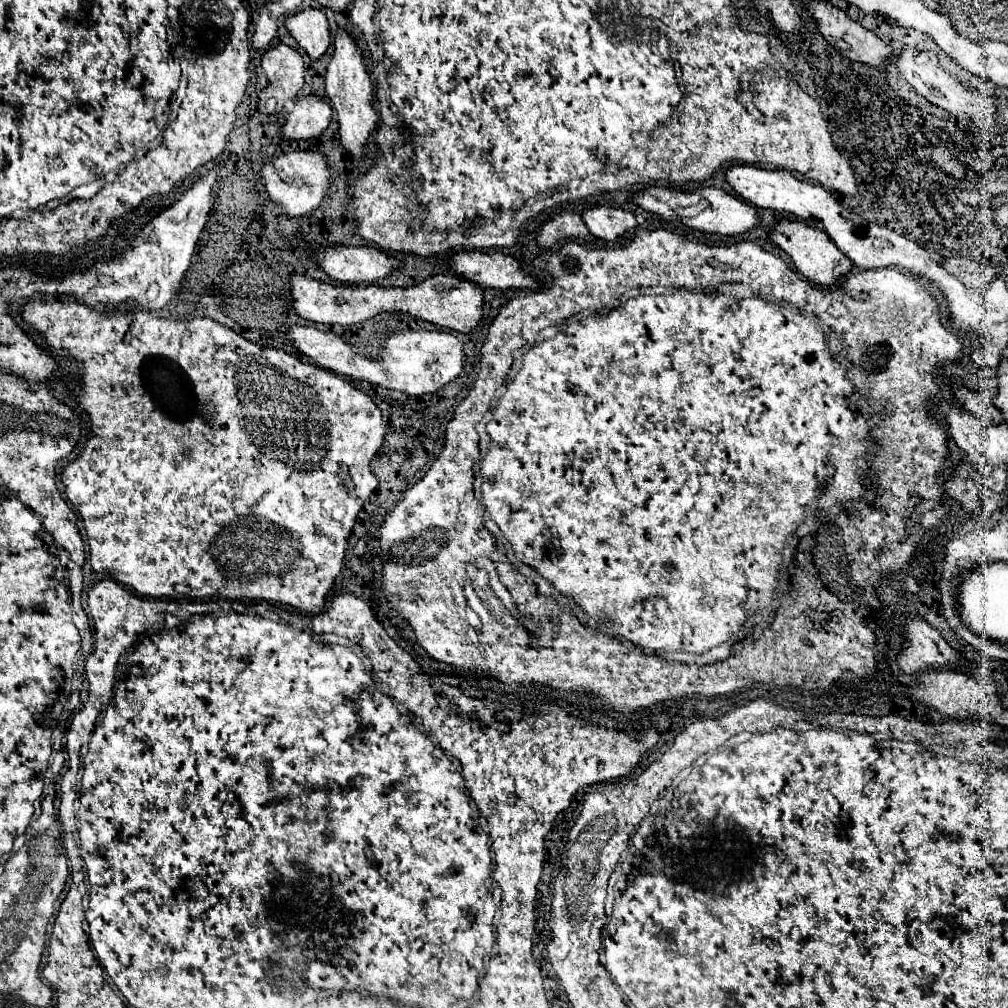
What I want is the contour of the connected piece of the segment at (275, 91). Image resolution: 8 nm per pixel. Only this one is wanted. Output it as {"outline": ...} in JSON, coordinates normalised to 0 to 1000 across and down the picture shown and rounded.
{"outline":[[[278,43],[262,53],[260,70],[268,84],[258,92],[256,108],[260,112],[264,108],[266,112],[278,112],[282,102],[292,98],[302,84],[302,59],[294,49]]]}

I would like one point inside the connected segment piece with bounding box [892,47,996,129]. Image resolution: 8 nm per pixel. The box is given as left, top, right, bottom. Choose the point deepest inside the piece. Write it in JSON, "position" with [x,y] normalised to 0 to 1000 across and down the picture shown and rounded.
{"position":[913,67]}

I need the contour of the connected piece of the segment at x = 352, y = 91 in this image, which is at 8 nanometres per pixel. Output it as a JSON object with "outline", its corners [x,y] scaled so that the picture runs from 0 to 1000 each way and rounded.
{"outline":[[[335,31],[333,35],[329,61],[325,63],[325,68],[323,68],[323,96],[327,98],[327,104],[333,110],[333,116],[337,120],[337,140],[341,148],[357,156],[361,152],[363,138],[373,126],[375,116],[373,116],[373,110],[369,108],[369,80],[359,61],[359,51],[341,31]]]}

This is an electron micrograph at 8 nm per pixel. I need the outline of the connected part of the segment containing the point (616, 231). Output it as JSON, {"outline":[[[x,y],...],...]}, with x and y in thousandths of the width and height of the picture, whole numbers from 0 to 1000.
{"outline":[[[601,203],[579,209],[577,217],[591,237],[605,241],[617,237],[621,231],[625,231],[625,227],[633,227],[633,219],[627,211]]]}

